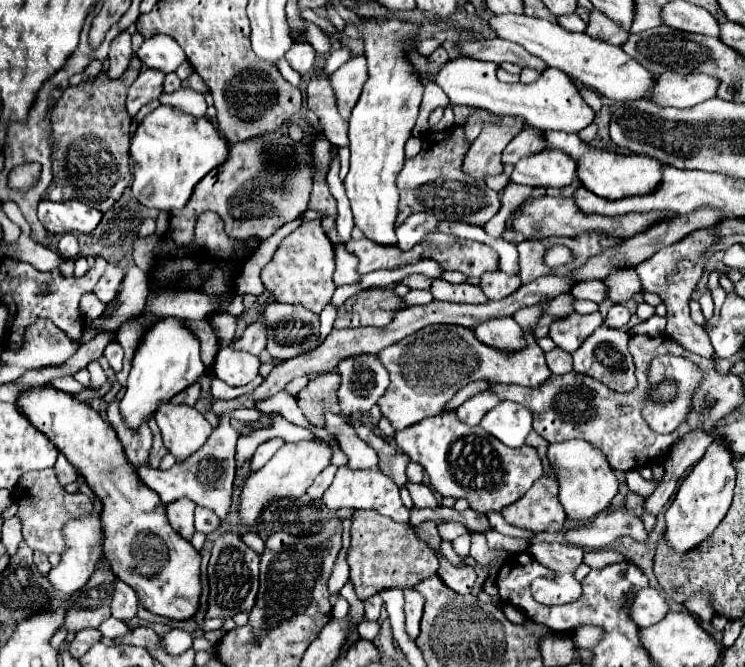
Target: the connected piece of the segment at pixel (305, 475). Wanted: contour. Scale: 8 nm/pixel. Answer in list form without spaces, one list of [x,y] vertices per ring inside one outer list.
[[[299,441],[299,443],[285,443],[269,461],[265,467],[255,471],[243,491],[241,491],[241,503],[239,503],[239,515],[247,521],[247,525],[253,525],[257,517],[261,515],[263,507],[279,497],[301,497],[307,487],[315,481],[315,477],[331,463],[333,453],[339,451],[339,443],[333,441]]]

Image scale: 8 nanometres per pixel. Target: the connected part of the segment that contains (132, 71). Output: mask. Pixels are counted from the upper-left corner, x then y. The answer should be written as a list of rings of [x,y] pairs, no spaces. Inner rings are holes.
[[[137,57],[131,59],[127,71],[119,79],[109,79],[107,73],[101,73],[93,83],[79,83],[77,87],[67,87],[61,99],[55,103],[51,111],[51,163],[53,163],[53,181],[47,193],[41,199],[47,201],[83,201],[107,213],[115,201],[119,201],[123,189],[131,183],[131,169],[129,169],[129,139],[133,129],[133,119],[125,109],[127,89],[139,77],[141,61]]]

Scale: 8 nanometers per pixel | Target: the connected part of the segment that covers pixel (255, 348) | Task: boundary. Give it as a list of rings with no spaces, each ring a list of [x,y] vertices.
[[[263,319],[249,325],[245,329],[245,335],[241,339],[233,341],[235,349],[249,351],[251,355],[259,355],[265,349],[265,345],[267,345],[267,321],[263,321]]]

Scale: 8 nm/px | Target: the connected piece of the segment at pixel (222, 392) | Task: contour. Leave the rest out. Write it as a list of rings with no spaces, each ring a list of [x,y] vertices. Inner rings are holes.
[[[257,375],[251,383],[247,383],[245,387],[229,387],[229,385],[223,385],[221,379],[213,377],[213,385],[211,385],[211,391],[213,391],[213,397],[215,399],[235,399],[235,397],[241,397],[245,393],[251,393],[255,387],[259,387],[263,381],[261,375]]]

